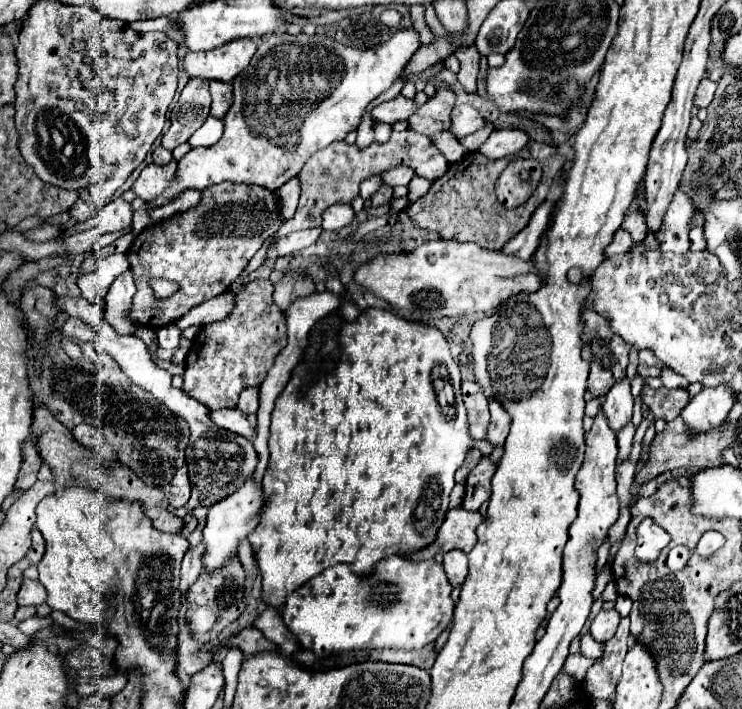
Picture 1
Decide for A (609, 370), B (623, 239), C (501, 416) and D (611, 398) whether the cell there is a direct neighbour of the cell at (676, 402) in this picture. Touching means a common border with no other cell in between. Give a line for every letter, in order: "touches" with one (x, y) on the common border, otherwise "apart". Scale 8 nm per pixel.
A: apart
B: apart
C: apart
D: apart

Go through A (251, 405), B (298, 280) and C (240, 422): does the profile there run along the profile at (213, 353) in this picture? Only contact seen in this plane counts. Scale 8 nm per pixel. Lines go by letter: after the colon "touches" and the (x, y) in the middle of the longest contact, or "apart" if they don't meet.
A: touches (242, 390)
B: touches (275, 302)
C: touches (223, 408)

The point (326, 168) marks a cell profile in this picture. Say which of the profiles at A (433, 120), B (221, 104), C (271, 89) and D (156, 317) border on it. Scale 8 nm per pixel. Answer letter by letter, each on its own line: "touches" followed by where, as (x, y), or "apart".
A: touches (420, 132)
B: apart
C: touches (319, 150)
D: touches (280, 227)

